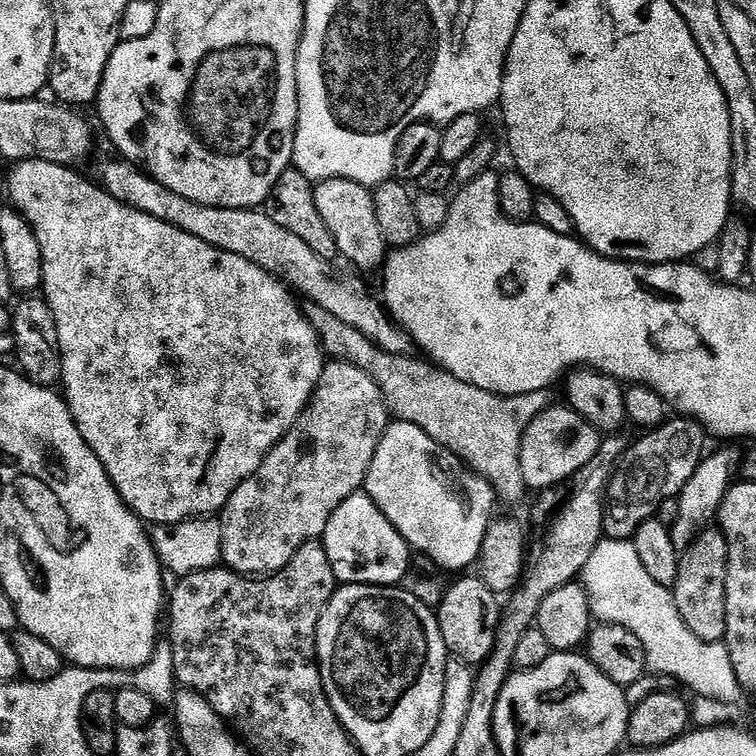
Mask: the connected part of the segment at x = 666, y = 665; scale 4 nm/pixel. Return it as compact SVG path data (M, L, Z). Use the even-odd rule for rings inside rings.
M603 539L590 554L582 573L582 583L588 591L592 615L605 624L617 624L630 630L644 643L648 656L647 671L657 677L669 676L685 684L697 696L741 703L746 695L730 660L727 643L707 644L682 622L676 599L667 587L659 585L638 558L638 550L627 540Z

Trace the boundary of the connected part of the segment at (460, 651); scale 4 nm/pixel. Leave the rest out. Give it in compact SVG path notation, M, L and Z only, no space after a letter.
M475 575L468 576L465 580L449 586L448 593L440 600L438 619L442 638L446 642L449 653L455 659L480 666L496 648L496 633L500 630L502 619L502 600L499 595L492 592L486 582Z

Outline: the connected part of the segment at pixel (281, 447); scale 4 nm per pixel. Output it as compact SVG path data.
M329 359L312 401L300 420L268 451L262 466L258 466L255 474L246 478L234 494L230 494L226 506L220 509L218 519L222 526L223 563L242 576L263 578L282 571L302 546L319 541L334 510L338 510L346 498L357 495L364 488L370 462L374 462L378 442L382 442L389 423L388 403L374 378L356 364Z

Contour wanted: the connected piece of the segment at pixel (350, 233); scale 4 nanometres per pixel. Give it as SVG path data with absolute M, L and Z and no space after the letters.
M330 178L319 181L315 190L314 203L318 205L318 214L322 214L326 226L330 226L330 234L334 234L338 242L340 256L356 268L376 268L379 264L381 267L390 249L382 234L382 226L378 226L378 214L374 214L373 189L346 178Z

